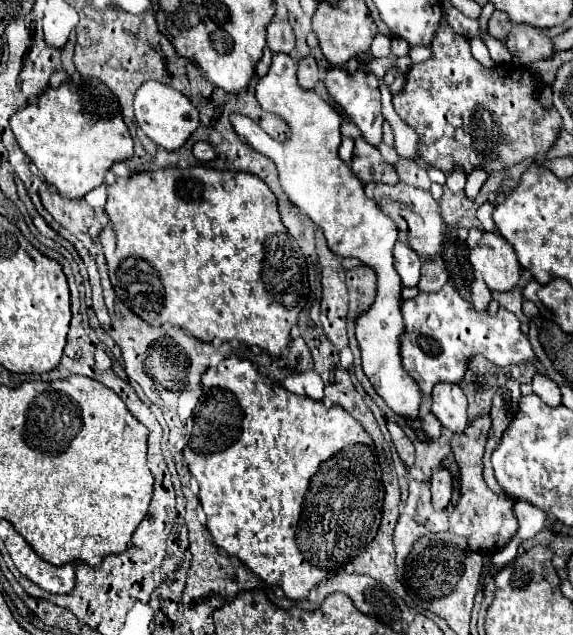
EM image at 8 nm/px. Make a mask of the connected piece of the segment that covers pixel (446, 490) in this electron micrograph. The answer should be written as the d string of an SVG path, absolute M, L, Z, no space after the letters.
M439 468L437 472L433 472L431 476L431 502L435 506L435 510L445 510L451 502L451 490L453 490L453 482L451 482L451 474L445 468Z

